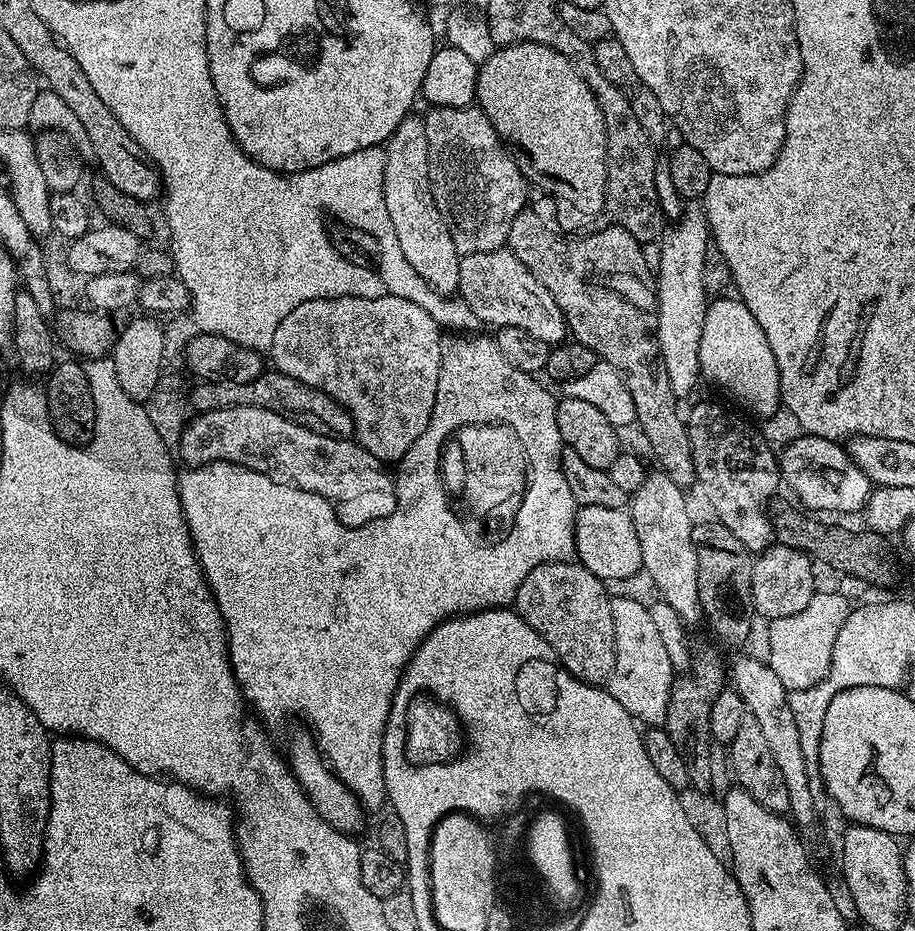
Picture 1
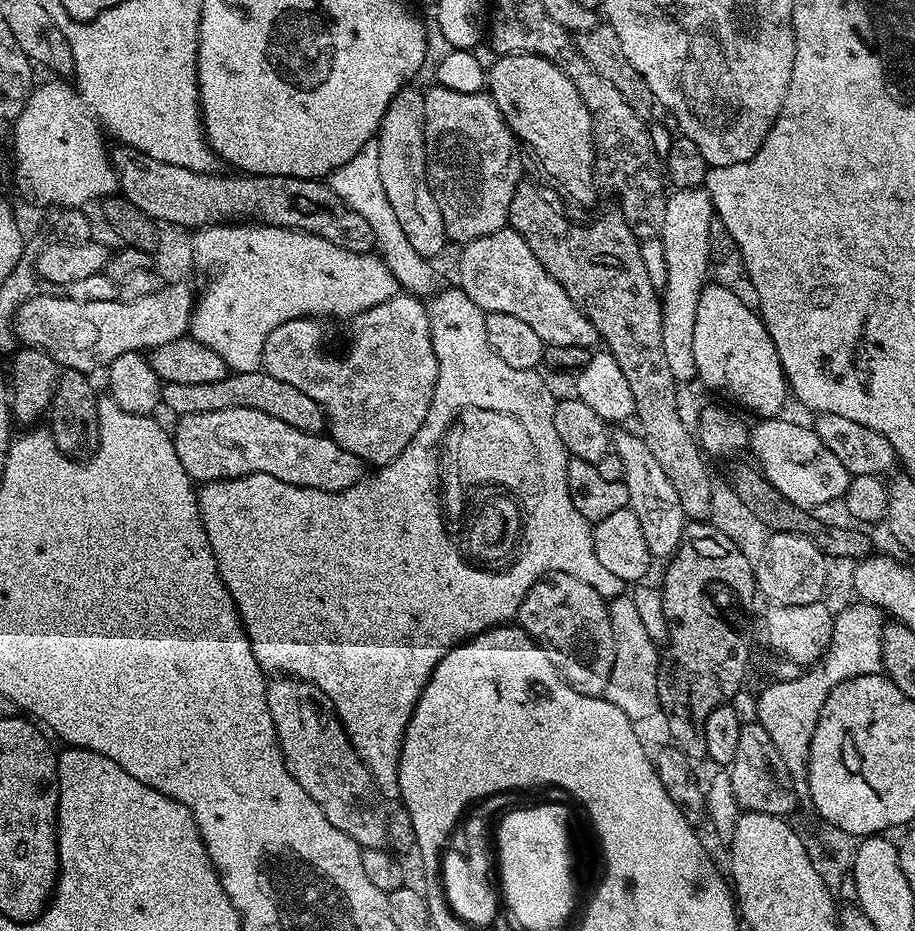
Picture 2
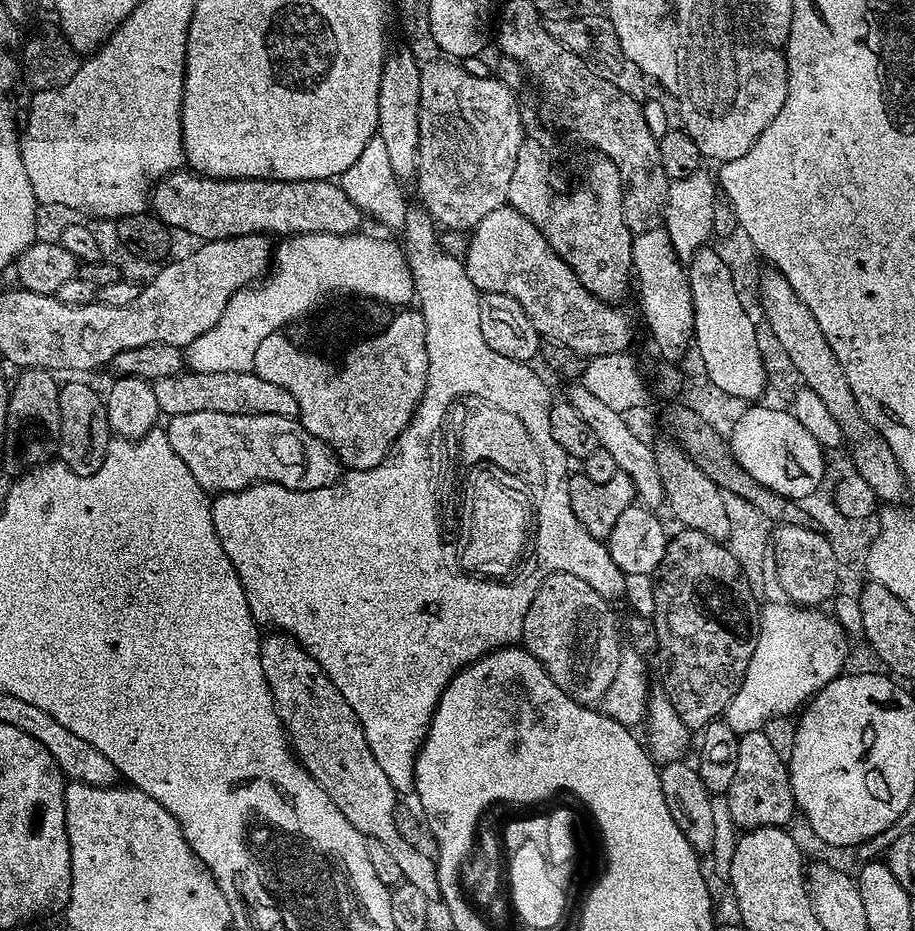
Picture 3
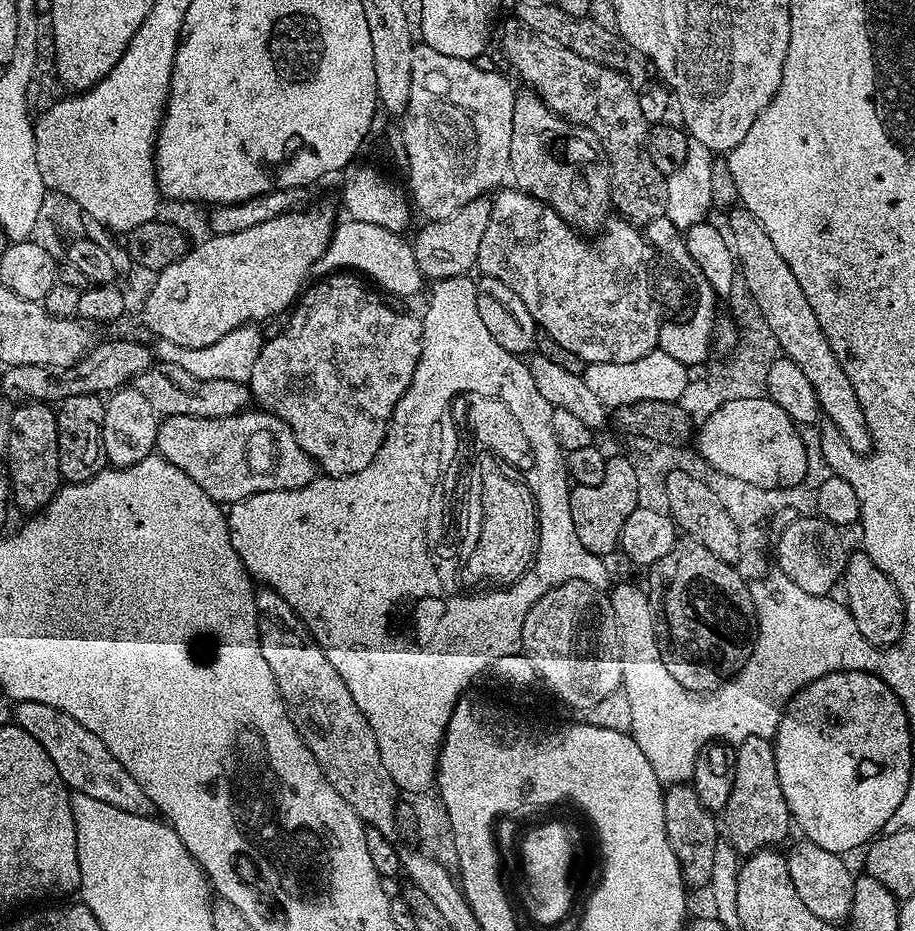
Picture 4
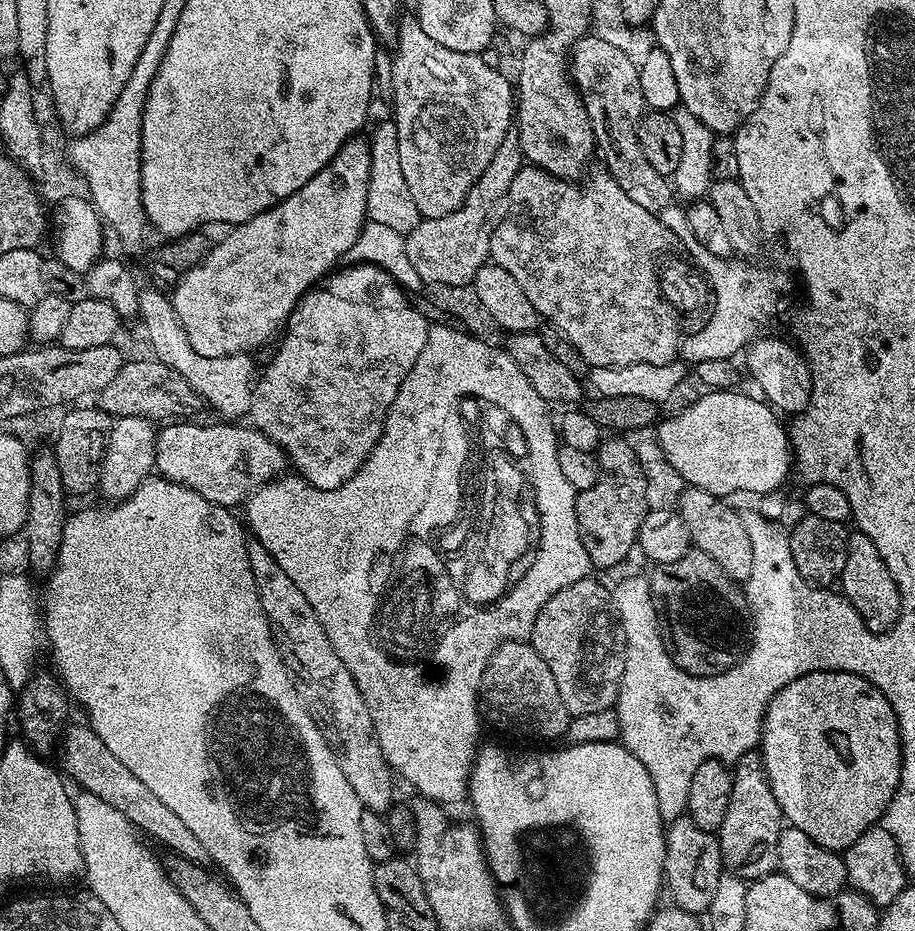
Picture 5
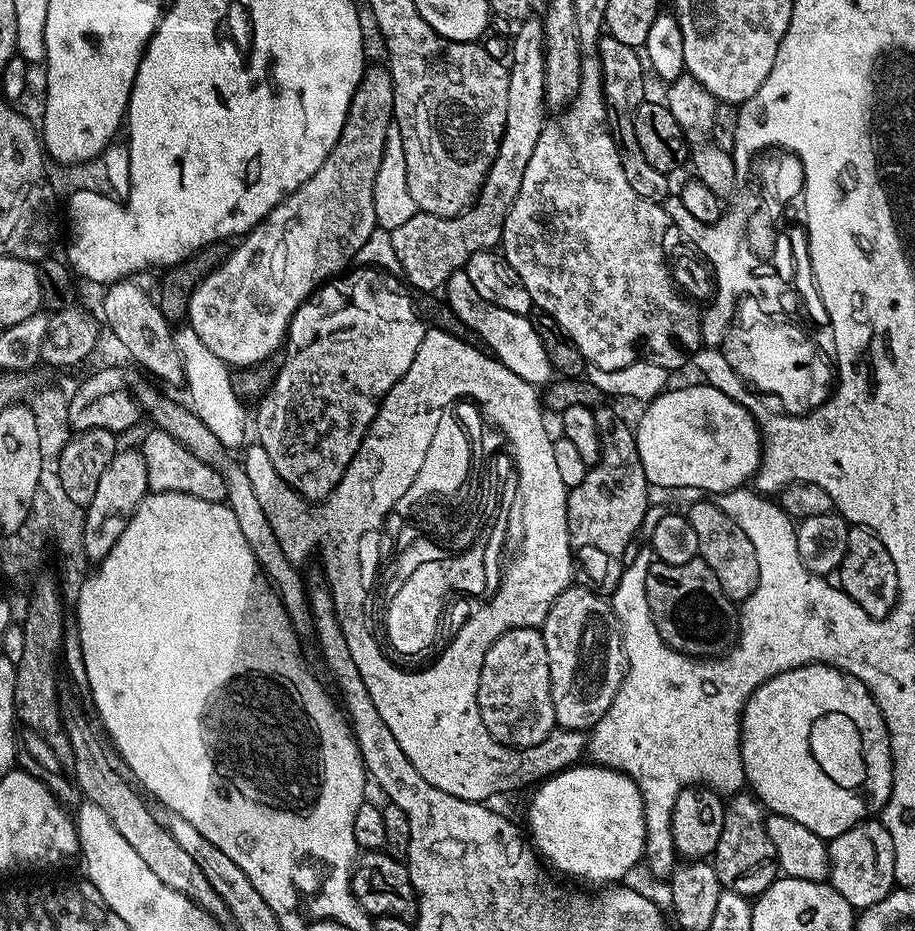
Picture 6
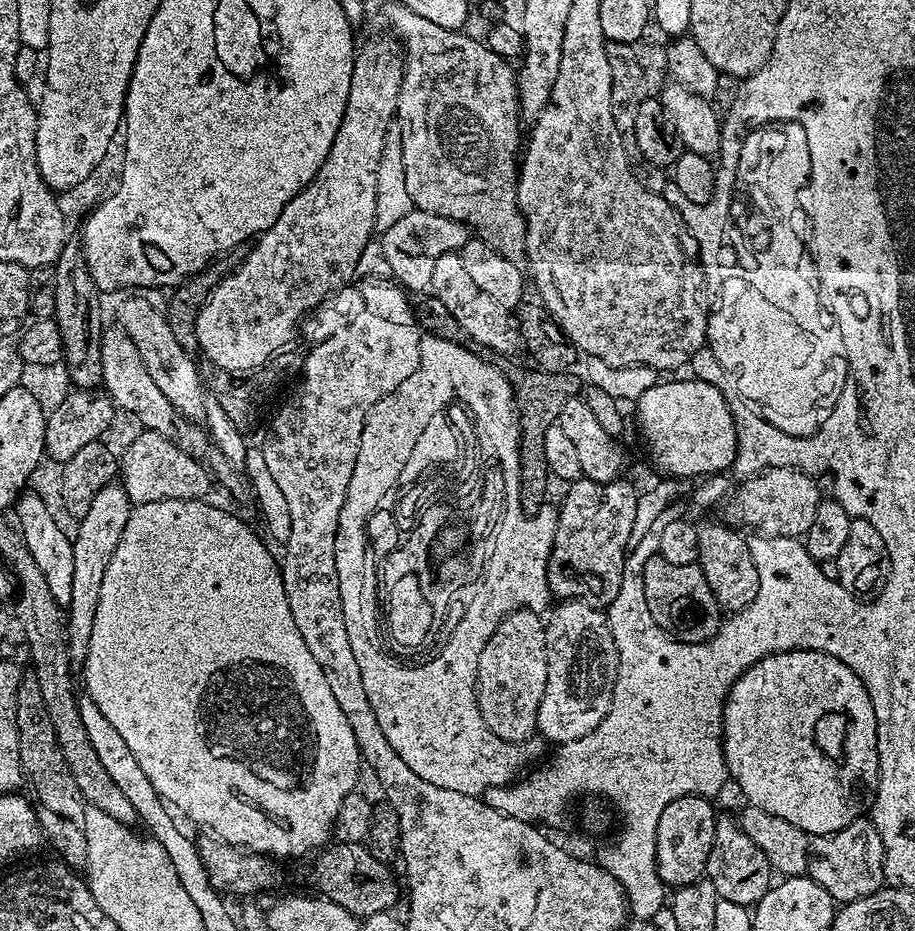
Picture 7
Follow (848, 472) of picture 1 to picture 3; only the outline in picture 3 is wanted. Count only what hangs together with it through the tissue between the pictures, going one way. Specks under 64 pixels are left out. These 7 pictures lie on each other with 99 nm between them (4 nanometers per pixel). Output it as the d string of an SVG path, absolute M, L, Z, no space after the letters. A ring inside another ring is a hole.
M745 407L730 435L730 445L742 470L756 483L788 500L801 502L825 483L825 449L798 422L792 410Z

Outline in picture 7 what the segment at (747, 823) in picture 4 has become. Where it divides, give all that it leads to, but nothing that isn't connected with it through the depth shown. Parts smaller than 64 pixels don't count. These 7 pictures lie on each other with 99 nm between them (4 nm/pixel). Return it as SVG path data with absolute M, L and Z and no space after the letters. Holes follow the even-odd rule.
M717 815L714 842L710 846L710 858L706 862L706 879L714 886L721 900L755 906L774 883L774 869L770 858L740 829L737 817Z

